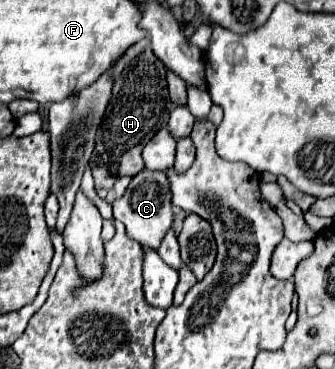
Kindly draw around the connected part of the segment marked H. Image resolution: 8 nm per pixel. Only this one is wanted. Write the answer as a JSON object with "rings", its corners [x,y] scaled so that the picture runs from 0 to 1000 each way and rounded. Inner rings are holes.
{"rings":[[[433,130],[373,179],[361,206],[343,217],[313,320],[290,347],[284,407],[278,428],[266,434],[266,450],[284,482],[284,515],[301,537],[313,537],[319,520],[337,509],[343,482],[403,477],[433,455],[421,412],[445,374],[457,374],[469,352],[499,341],[504,298],[510,271],[499,255],[499,184],[481,163],[469,163],[451,130]]]}

